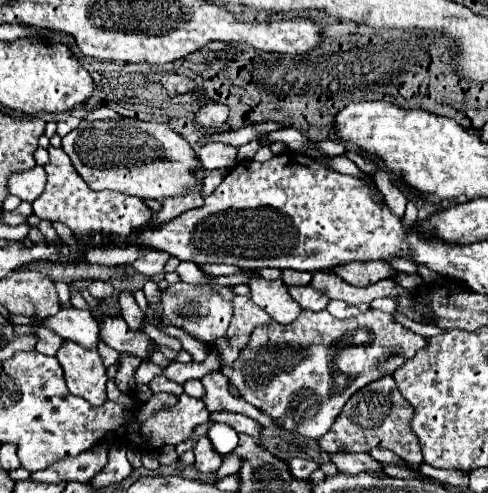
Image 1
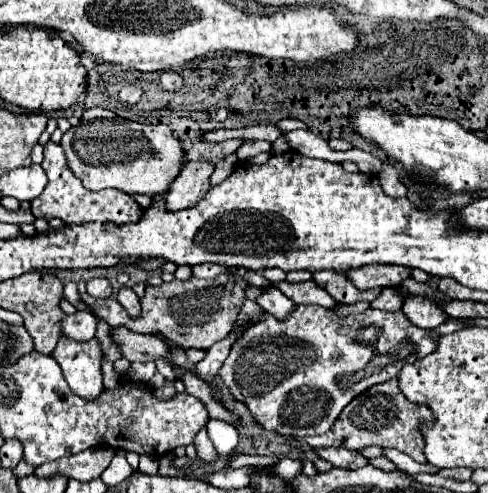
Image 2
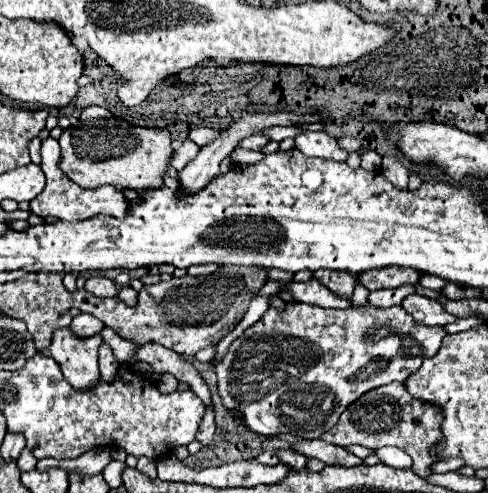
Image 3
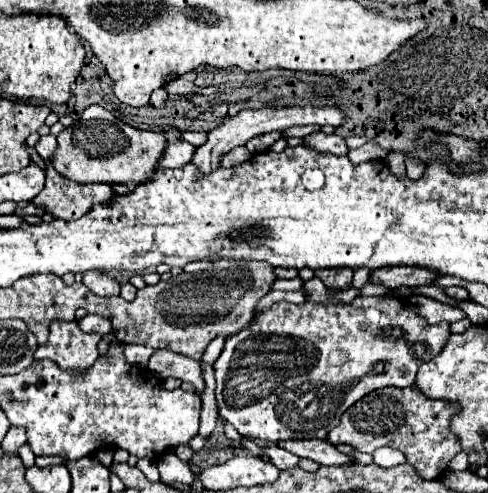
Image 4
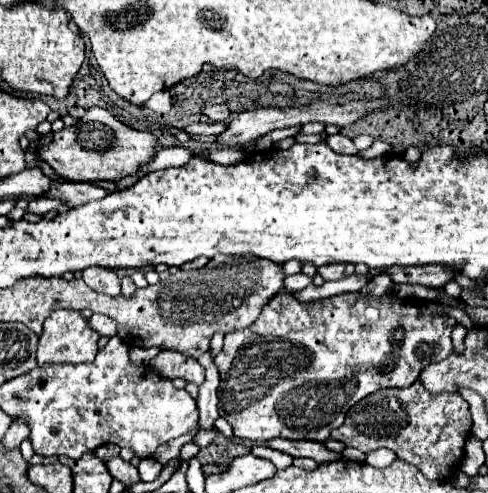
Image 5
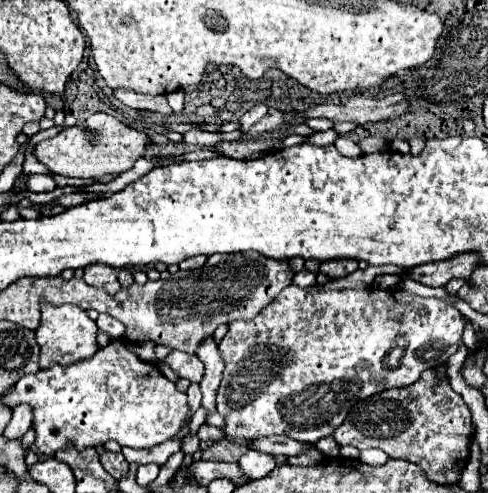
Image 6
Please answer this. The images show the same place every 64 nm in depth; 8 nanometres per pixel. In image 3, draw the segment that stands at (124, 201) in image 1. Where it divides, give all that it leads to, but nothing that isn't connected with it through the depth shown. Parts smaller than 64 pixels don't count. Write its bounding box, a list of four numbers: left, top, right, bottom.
[30,138,130,222]

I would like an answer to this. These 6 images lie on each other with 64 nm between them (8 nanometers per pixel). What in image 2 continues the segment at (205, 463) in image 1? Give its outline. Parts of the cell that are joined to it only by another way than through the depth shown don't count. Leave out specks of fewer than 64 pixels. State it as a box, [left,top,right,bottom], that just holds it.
[194,428,218,464]

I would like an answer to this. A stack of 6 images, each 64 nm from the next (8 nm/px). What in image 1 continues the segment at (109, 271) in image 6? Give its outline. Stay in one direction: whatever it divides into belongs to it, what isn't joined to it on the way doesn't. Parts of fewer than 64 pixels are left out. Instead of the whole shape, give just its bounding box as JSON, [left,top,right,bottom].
[88,280,114,300]

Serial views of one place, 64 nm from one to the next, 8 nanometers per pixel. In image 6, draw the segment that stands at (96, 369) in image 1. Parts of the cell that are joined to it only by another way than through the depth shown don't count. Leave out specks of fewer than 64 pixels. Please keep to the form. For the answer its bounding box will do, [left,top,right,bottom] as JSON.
[36,304,98,368]

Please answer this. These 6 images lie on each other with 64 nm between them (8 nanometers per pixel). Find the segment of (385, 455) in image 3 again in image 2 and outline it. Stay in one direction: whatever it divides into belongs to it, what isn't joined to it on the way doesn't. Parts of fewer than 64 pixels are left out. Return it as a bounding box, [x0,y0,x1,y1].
[384,450,436,474]

